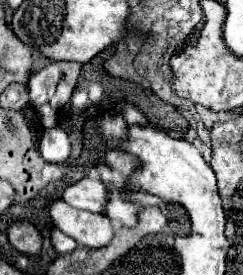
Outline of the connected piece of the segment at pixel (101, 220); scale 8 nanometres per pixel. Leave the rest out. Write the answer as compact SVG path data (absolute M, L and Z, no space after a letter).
M62 198L50 206L50 218L64 234L88 248L102 248L114 236L114 224L108 220L108 216L78 210Z

